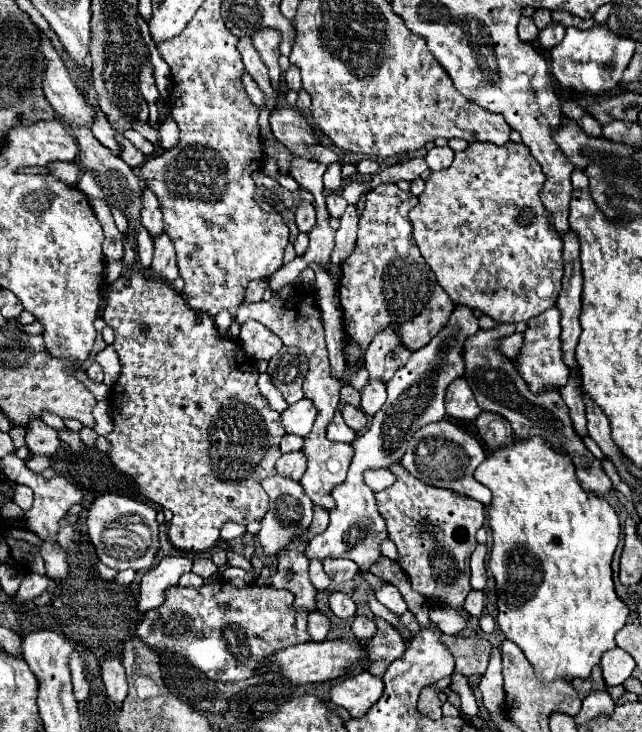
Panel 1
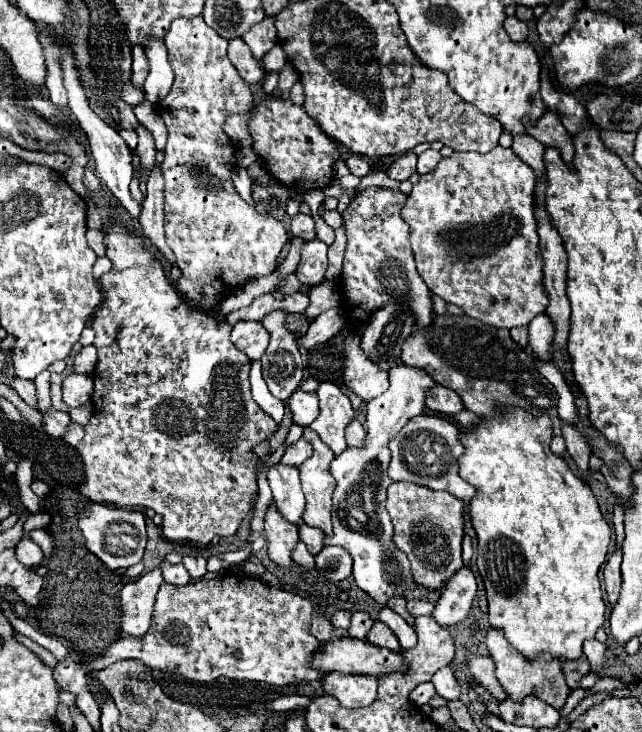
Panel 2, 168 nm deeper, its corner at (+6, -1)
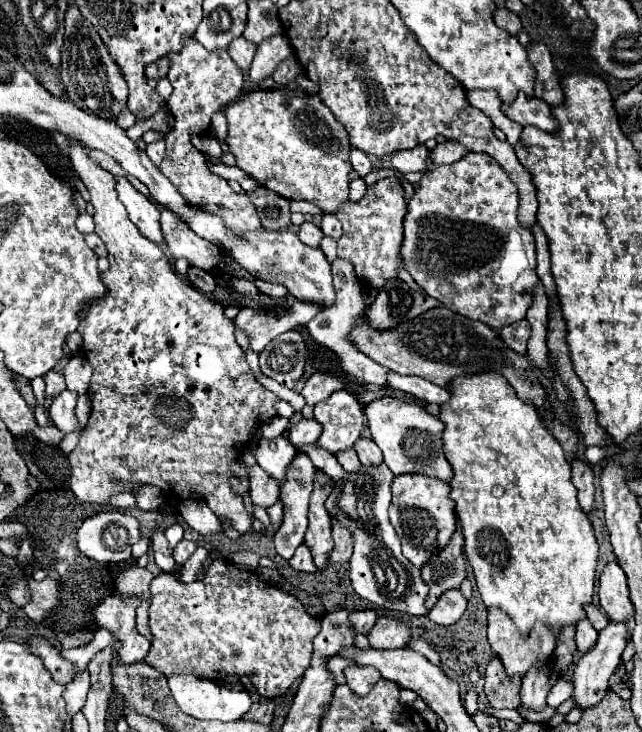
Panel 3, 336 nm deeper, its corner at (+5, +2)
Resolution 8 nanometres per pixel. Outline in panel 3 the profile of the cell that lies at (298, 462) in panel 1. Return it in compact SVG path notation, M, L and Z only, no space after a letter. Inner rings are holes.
M302 418L288 432L288 440L292 442L294 448L300 448L304 444L314 444L318 436L320 436L320 424L316 424L316 420L306 420L306 418Z

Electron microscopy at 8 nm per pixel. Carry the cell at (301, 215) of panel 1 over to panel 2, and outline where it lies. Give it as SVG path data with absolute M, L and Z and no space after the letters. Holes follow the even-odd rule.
M295 215L291 219L291 235L293 237L301 237L305 241L313 241L315 239L315 223L311 215Z

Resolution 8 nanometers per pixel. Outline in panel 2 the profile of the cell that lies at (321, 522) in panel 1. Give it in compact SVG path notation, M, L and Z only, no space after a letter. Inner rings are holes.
M301 525L299 527L299 537L301 541L307 545L307 551L311 555L317 555L321 549L323 549L323 533L315 527L309 527L309 525Z

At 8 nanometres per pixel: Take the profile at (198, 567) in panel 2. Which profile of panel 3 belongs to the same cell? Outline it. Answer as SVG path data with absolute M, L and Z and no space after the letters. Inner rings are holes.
M182 540L176 548L174 548L174 558L176 558L176 562L182 566L182 564L186 564L186 560L194 554L194 550L196 550L198 546L194 544L194 542L190 542L190 540Z

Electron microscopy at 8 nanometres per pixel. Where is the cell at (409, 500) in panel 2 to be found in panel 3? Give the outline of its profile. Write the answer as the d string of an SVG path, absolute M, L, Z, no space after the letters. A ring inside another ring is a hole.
M422 474L396 476L392 482L390 522L402 540L404 556L416 568L422 568L430 558L450 544L452 534L456 532L456 514L448 484Z

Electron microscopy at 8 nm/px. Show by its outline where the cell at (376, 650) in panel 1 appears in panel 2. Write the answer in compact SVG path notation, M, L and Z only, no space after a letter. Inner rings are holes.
M377 621L377 623L371 627L371 631L369 631L369 635L367 635L367 641L373 643L373 645L391 649L391 651L401 651L397 637L395 637L393 631L391 631L385 623L381 623L381 621Z

